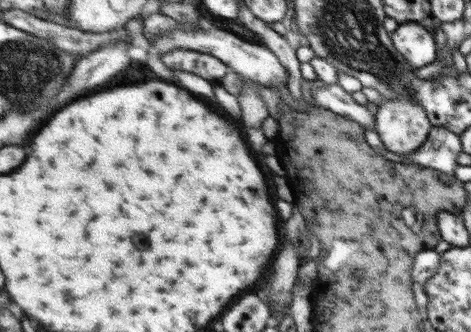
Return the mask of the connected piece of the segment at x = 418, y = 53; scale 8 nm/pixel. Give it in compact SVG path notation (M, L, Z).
M398 23L391 35L393 46L413 69L432 63L437 57L433 34L420 23Z

